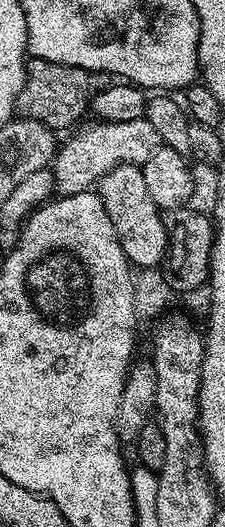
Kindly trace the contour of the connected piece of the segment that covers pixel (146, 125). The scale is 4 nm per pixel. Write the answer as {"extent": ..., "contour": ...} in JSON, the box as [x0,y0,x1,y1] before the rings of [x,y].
{"extent":[52,117,161,195],"contour":[[[144,117],[136,121],[126,122],[104,122],[93,121],[94,123],[77,128],[74,134],[63,146],[55,152],[55,158],[52,164],[54,173],[55,190],[61,195],[75,195],[78,192],[89,190],[101,177],[110,172],[110,170],[124,163],[142,166],[148,158],[161,146],[161,139],[156,129],[153,129],[150,122]]]}

